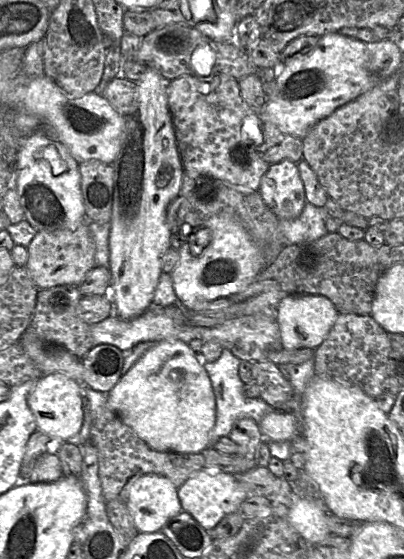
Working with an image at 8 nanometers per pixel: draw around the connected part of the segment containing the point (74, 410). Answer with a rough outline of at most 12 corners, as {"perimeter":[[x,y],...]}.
{"perimeter":[[43,374],[27,403],[54,442],[79,434],[84,408],[78,381]]}

